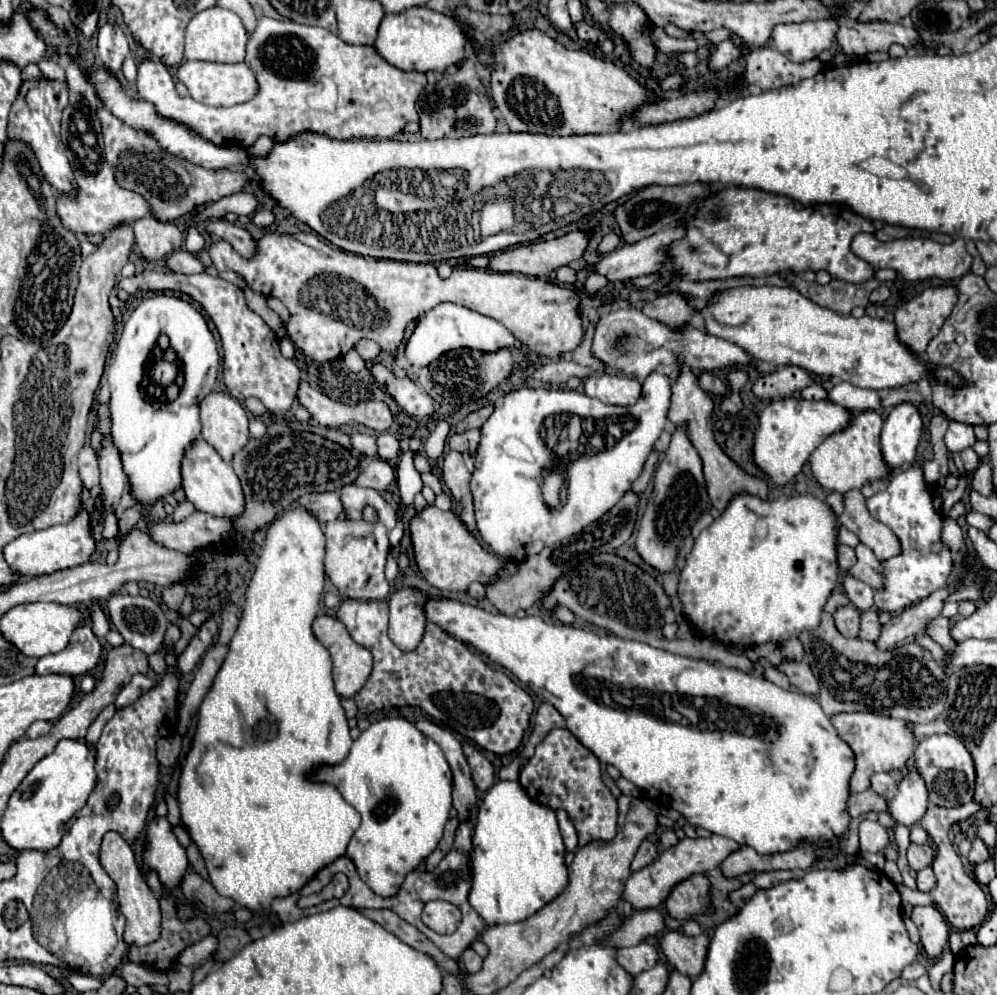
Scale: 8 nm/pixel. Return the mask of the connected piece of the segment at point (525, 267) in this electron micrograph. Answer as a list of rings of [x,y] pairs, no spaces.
[[[571,231],[563,237],[551,239],[551,241],[539,241],[539,243],[529,243],[529,245],[517,245],[517,247],[509,247],[505,251],[493,253],[489,259],[489,269],[495,273],[521,273],[527,277],[549,277],[549,273],[553,273],[555,269],[569,265],[571,261],[579,259],[583,255],[587,247],[587,235],[581,231]]]

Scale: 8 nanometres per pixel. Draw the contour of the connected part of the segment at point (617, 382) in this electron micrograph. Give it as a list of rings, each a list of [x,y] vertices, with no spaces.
[[[621,375],[589,377],[585,381],[585,393],[607,405],[635,405],[641,395],[641,383]]]

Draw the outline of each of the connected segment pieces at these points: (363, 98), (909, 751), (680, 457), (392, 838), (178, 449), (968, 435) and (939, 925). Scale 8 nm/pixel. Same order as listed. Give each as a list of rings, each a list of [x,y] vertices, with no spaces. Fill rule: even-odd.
[[[261,17],[257,21],[255,31],[247,41],[245,65],[249,69],[265,69],[265,79],[257,79],[259,89],[255,97],[247,103],[233,107],[209,107],[193,101],[191,97],[179,97],[175,91],[175,83],[165,63],[157,61],[141,61],[137,75],[137,93],[139,99],[145,99],[161,111],[161,115],[169,119],[177,119],[187,127],[193,127],[199,135],[205,135],[211,143],[223,147],[251,147],[261,135],[271,137],[273,141],[289,141],[301,133],[321,133],[331,139],[349,141],[349,139],[389,139],[403,131],[409,121],[419,121],[415,103],[419,93],[423,91],[427,79],[425,73],[419,71],[401,71],[389,65],[373,47],[367,45],[349,45],[341,41],[335,33],[323,27],[299,25],[293,21],[279,21]]]
[[[841,713],[831,717],[833,727],[837,733],[853,747],[855,753],[855,773],[851,779],[851,793],[859,793],[871,787],[871,775],[885,771],[901,771],[905,769],[907,761],[913,755],[913,749],[917,747],[915,735],[913,735],[913,725],[905,719],[893,719],[885,715],[875,715],[875,713]]]
[[[681,423],[671,431],[669,449],[665,451],[663,459],[657,465],[655,479],[653,479],[653,493],[649,497],[645,515],[641,519],[639,537],[635,543],[643,561],[659,569],[661,573],[671,571],[675,565],[677,547],[691,531],[691,521],[697,521],[703,509],[705,511],[709,509],[709,495],[705,491],[701,457],[687,435],[687,423]]]
[[[403,717],[381,719],[373,723],[359,735],[357,741],[353,741],[351,753],[343,763],[319,767],[313,779],[333,783],[343,799],[359,811],[361,827],[351,837],[347,855],[353,859],[361,879],[365,879],[365,883],[369,883],[369,887],[381,897],[393,895],[393,891],[397,891],[397,887],[403,883],[405,875],[437,847],[453,807],[451,769],[441,747],[437,747],[437,743],[433,743],[429,737],[421,735],[421,731],[417,731],[417,727]]]
[[[155,293],[141,301],[141,305],[131,313],[129,321],[123,327],[123,333],[115,345],[115,355],[111,367],[107,371],[109,383],[109,415],[111,415],[111,437],[117,447],[123,463],[123,471],[129,479],[129,493],[141,505],[153,507],[161,497],[173,495],[181,487],[181,459],[193,441],[201,437],[201,421],[199,421],[199,403],[211,391],[213,379],[209,371],[217,373],[219,369],[219,353],[217,343],[207,327],[203,315],[181,299]],[[165,335],[169,339],[169,347],[173,349],[173,359],[155,357],[159,337]],[[171,383],[177,383],[179,397],[173,403],[165,403],[157,395],[157,387],[167,389]]]
[[[949,421],[949,429],[945,433],[945,445],[949,451],[963,451],[967,447],[975,445],[975,435],[973,435],[973,427],[965,425],[965,423],[957,423],[957,421]]]
[[[935,905],[915,907],[911,913],[911,921],[919,929],[921,945],[925,949],[927,957],[931,957],[931,959],[939,957],[949,943],[949,925],[947,925],[945,917],[941,915],[941,911]]]

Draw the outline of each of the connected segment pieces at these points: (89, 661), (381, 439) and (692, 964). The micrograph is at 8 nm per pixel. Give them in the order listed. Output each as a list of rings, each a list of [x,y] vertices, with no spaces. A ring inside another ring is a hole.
[[[81,623],[75,627],[69,645],[55,653],[41,657],[35,665],[37,675],[47,675],[47,673],[59,673],[59,675],[87,675],[99,661],[101,657],[101,643],[91,631],[89,623]]]
[[[391,433],[377,435],[377,457],[383,461],[391,461],[399,455],[399,441]]]
[[[667,931],[661,937],[647,939],[653,945],[661,945],[663,955],[675,967],[679,973],[687,977],[697,977],[703,971],[707,949],[709,949],[709,937],[699,935],[699,937],[687,937],[677,931]],[[663,937],[663,939],[661,939]]]

